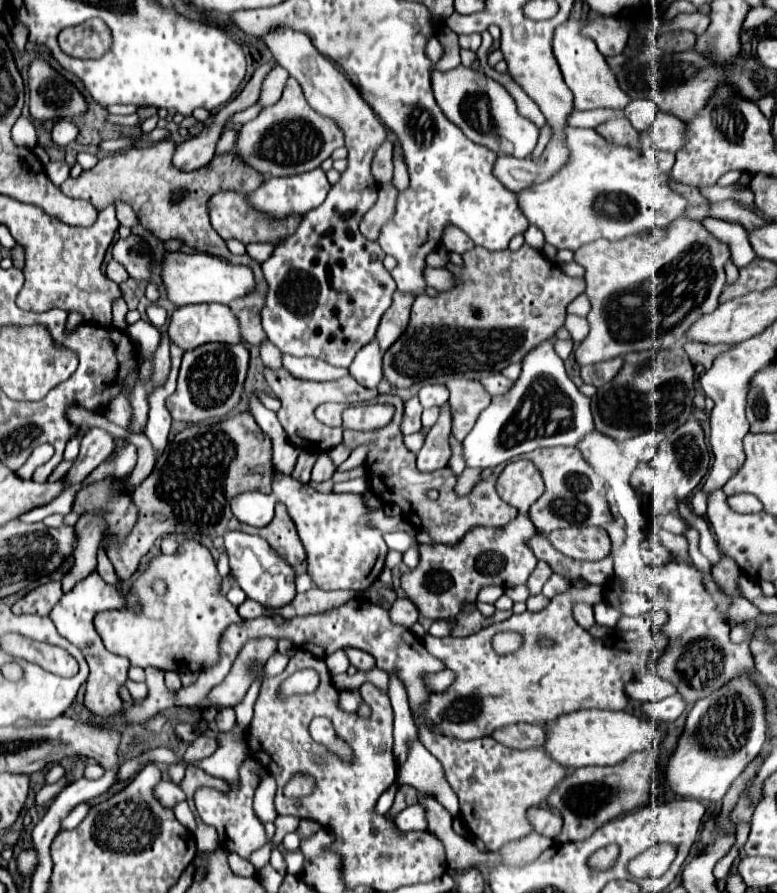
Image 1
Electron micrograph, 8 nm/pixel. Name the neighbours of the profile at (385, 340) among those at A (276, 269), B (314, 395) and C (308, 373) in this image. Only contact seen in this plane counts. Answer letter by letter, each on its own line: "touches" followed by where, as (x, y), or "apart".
A: touches (383, 313)
B: apart
C: apart

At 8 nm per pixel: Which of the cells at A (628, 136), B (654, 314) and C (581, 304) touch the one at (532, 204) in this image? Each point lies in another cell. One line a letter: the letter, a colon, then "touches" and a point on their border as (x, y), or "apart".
A: touches (611, 141)
B: touches (610, 239)
C: apart

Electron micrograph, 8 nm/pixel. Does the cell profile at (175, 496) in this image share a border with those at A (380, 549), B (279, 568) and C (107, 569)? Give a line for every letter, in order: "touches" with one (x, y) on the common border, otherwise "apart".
A: touches (295, 527)
B: touches (263, 539)
C: touches (113, 566)

